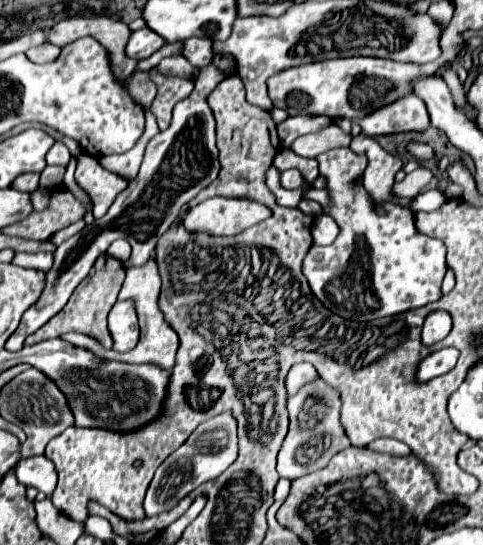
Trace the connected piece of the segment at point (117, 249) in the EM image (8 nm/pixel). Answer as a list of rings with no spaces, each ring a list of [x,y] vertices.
[[[117,240],[115,244],[111,244],[111,246],[109,246],[107,254],[109,254],[109,256],[113,256],[113,258],[127,260],[127,258],[129,258],[129,254],[131,254],[131,246],[129,246],[129,242],[125,242],[125,240]]]

